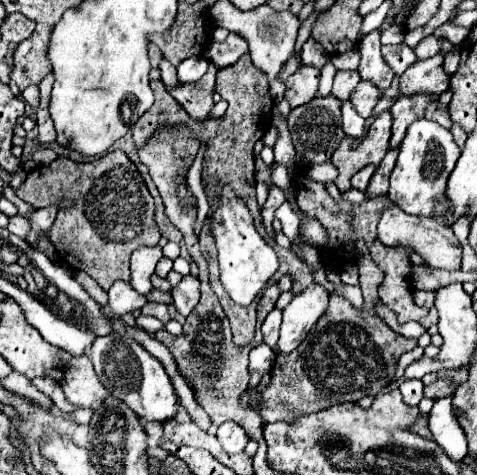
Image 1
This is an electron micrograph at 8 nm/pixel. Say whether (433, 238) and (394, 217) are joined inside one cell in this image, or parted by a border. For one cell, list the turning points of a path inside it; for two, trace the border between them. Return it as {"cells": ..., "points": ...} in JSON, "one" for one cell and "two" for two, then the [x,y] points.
{"cells":"one","points":[[413,229]]}

